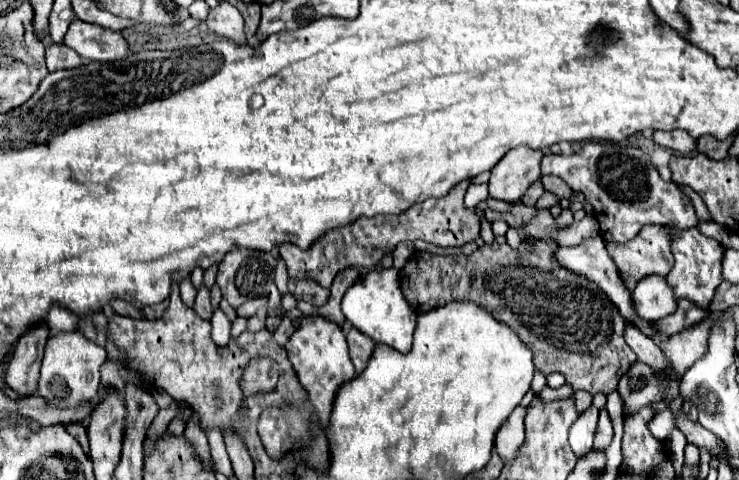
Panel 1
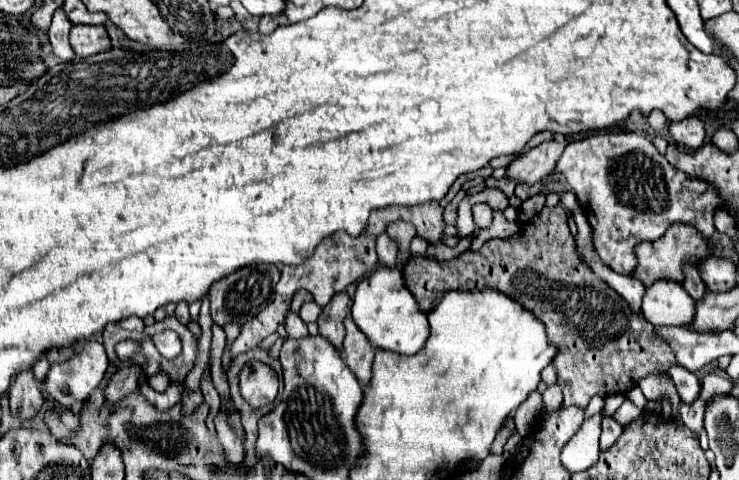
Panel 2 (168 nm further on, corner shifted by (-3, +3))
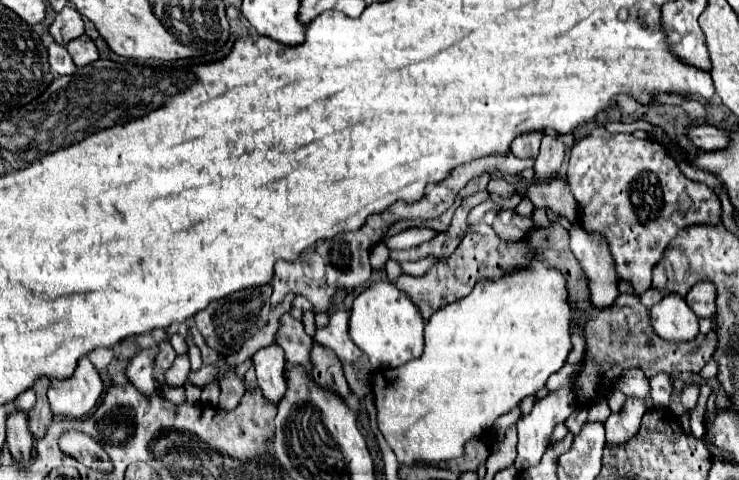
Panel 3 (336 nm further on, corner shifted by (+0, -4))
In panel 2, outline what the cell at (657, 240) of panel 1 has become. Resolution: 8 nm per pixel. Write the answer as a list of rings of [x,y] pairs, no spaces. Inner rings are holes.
[[[675,223],[657,241],[645,241],[643,245],[639,245],[637,253],[639,253],[639,269],[635,269],[633,275],[635,275],[635,279],[643,281],[643,285],[651,287],[659,279],[671,279],[671,281],[681,283],[683,281],[683,265],[707,259],[711,255],[711,245],[695,227]]]

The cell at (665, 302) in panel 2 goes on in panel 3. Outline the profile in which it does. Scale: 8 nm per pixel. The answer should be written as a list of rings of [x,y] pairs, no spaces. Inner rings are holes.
[[[668,294],[650,308],[654,332],[672,342],[686,342],[698,334],[698,316],[688,308],[682,296]]]

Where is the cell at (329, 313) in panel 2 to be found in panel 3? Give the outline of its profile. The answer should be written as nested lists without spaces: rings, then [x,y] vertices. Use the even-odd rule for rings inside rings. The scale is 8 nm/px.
[[[314,342],[314,348],[312,348],[312,376],[318,384],[334,390],[342,398],[348,398],[350,388],[344,378],[342,362],[334,352],[330,352],[330,348],[324,348],[318,342]]]

